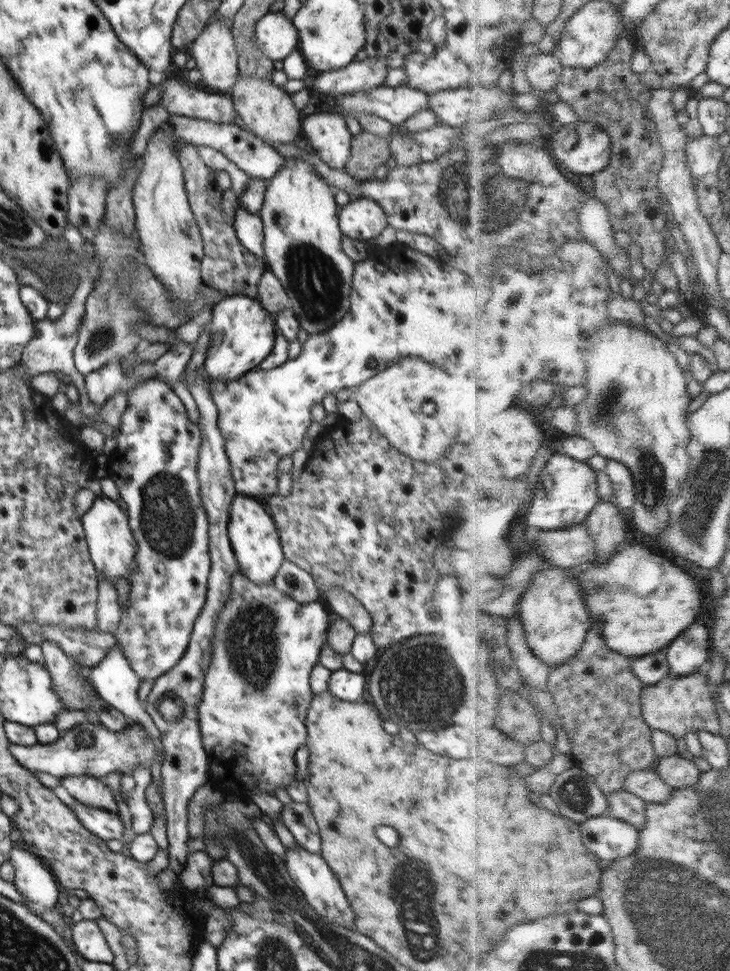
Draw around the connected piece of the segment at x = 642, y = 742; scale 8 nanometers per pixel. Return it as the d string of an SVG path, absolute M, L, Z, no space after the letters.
M594 618L593 630L578 656L570 662L559 663L551 672L549 689L554 695L557 710L564 717L566 732L572 743L572 753L584 770L596 777L598 784L610 797L625 789L627 776L634 771L656 768L661 756L654 744L654 730L646 722L643 708L644 682L633 669L633 657L614 650L605 639L599 622Z

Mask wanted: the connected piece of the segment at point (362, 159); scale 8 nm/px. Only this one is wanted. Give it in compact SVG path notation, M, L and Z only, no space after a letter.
M362 131L353 136L351 155L344 170L359 182L375 178L374 171L389 158L389 139Z

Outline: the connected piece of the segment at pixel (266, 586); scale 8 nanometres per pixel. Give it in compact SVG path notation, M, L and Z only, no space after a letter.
M234 572L231 593L218 613L214 625L210 666L205 674L199 725L202 744L208 755L207 782L217 786L229 773L228 764L238 756L252 760L256 768L256 788L274 794L277 786L286 788L297 778L296 751L308 738L306 713L313 699L310 674L319 664L320 653L329 638L332 614L317 600L304 603L294 600L276 588L274 581L257 585L244 573Z

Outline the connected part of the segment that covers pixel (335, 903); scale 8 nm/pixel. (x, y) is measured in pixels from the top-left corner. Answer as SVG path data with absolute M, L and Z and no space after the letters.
M299 844L297 848L286 848L286 850L285 866L308 905L326 922L356 930L354 912L352 912L352 908L350 908L350 904L348 904L348 900L342 891L338 877L330 870L328 863L321 857L320 853L308 852Z

